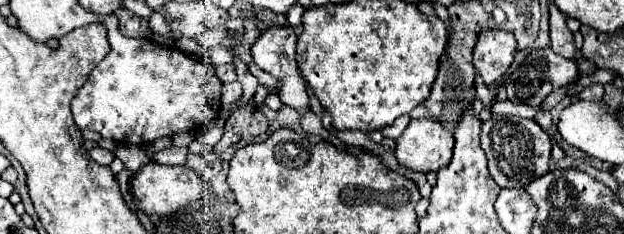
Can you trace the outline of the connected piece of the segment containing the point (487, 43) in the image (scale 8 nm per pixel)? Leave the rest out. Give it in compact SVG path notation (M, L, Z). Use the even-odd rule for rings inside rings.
M481 30L477 46L473 50L473 64L487 86L503 78L513 62L515 50L517 42L513 34L507 34L505 30Z

